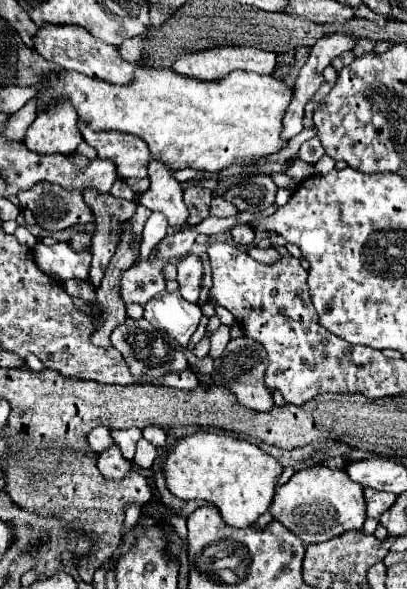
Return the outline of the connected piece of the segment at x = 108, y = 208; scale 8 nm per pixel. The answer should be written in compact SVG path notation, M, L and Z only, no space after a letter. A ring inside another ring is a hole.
M96 190L84 192L84 202L94 214L96 232L92 236L92 264L90 264L90 282L94 288L100 286L104 270L116 250L120 222L132 218L136 202L114 198L112 194L98 194Z

